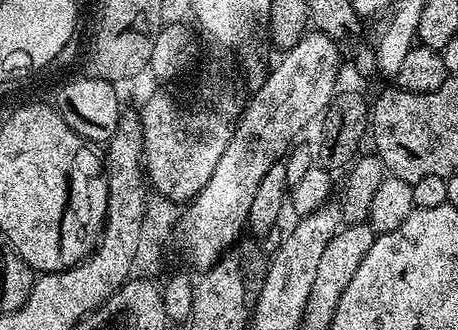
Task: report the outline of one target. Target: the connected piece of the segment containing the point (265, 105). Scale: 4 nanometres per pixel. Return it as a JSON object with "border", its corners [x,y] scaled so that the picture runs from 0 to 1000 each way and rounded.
{"border":[[[670,94],[646,139],[614,161],[616,185],[583,215],[576,261],[544,294],[546,318],[526,330],[524,361],[511,379],[511,412],[498,430],[498,455],[480,467],[480,491],[472,491],[454,564],[404,621],[386,664],[384,715],[389,709],[408,782],[432,818],[461,812],[531,712],[550,597],[576,527],[631,464],[659,388],[672,385],[692,352],[697,361],[721,324],[740,264],[738,203],[747,194],[738,133],[731,112],[710,97]]]}

